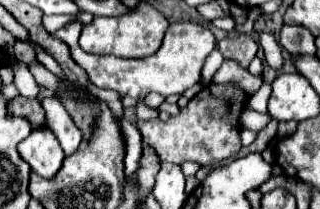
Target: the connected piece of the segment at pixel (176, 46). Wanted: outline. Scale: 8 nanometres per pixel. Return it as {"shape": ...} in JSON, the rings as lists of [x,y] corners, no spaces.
{"shape":[[[183,21],[183,23],[169,25],[163,45],[149,57],[143,57],[143,59],[117,59],[113,55],[95,57],[95,55],[85,53],[77,43],[81,27],[83,27],[81,23],[69,23],[69,25],[61,27],[59,31],[55,31],[53,37],[65,41],[71,47],[73,61],[89,75],[89,81],[93,85],[103,87],[103,89],[115,89],[121,95],[125,109],[135,107],[137,99],[143,99],[151,91],[155,91],[163,97],[181,95],[185,89],[199,83],[201,67],[203,67],[207,55],[215,49],[215,37],[207,27],[203,27],[199,23]]]}

